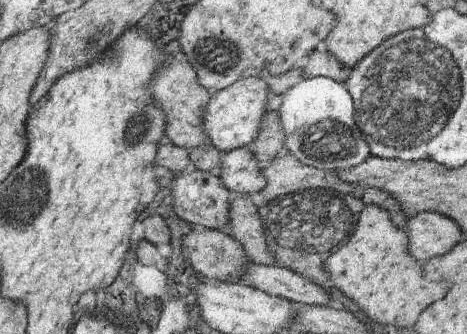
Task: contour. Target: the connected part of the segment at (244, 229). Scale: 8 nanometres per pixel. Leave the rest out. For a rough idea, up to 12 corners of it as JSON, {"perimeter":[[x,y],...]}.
{"perimeter":[[250,196],[232,200],[226,230],[252,262],[278,264]]}

